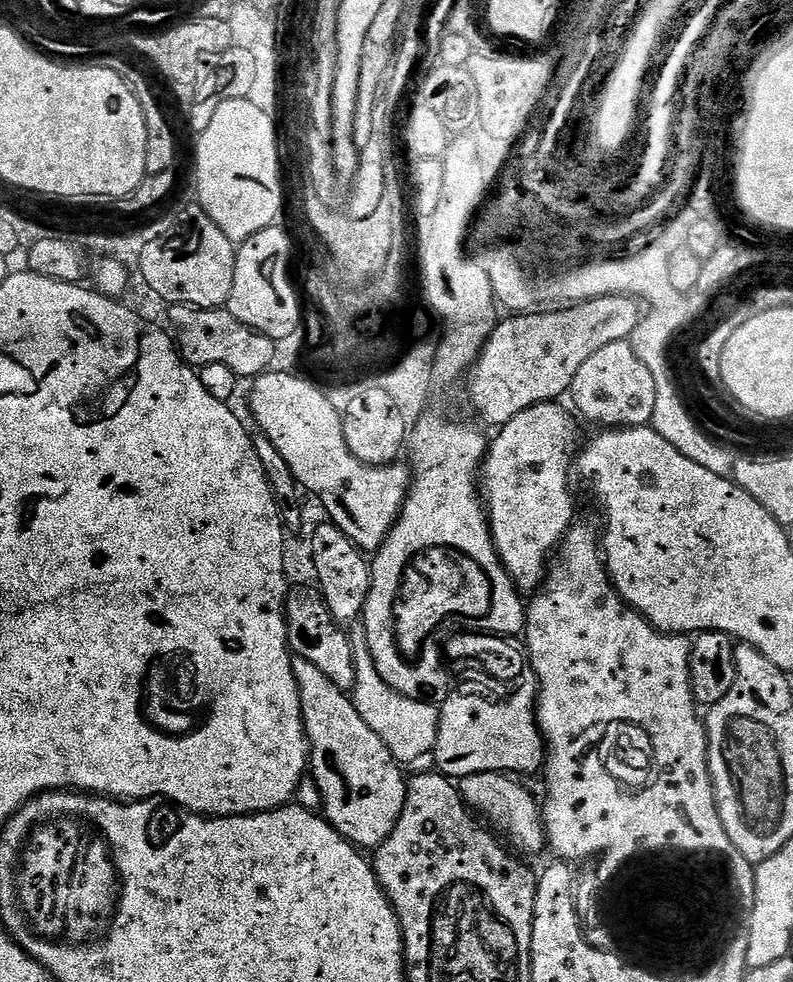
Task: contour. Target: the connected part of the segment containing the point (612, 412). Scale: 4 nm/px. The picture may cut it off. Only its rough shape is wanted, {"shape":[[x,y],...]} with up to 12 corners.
{"shape":[[627,340],[574,374],[575,411],[600,426],[648,426],[654,375]]}

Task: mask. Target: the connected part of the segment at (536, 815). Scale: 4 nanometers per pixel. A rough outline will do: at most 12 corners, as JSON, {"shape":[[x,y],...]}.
{"shape":[[506,772],[458,787],[513,849],[545,851],[541,805]]}

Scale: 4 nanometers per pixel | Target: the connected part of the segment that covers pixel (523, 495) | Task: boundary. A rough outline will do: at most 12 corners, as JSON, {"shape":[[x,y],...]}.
{"shape":[[534,404],[482,465],[492,541],[524,594],[574,523],[576,424]]}

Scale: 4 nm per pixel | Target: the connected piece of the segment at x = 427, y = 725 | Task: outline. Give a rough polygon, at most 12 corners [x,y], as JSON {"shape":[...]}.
{"shape":[[364,631],[350,697],[406,766],[433,751],[439,707],[391,688]]}

